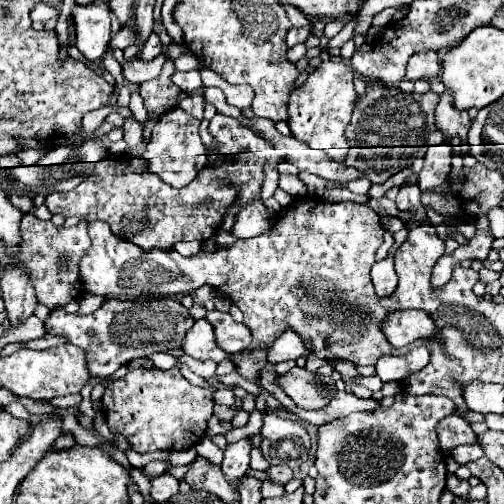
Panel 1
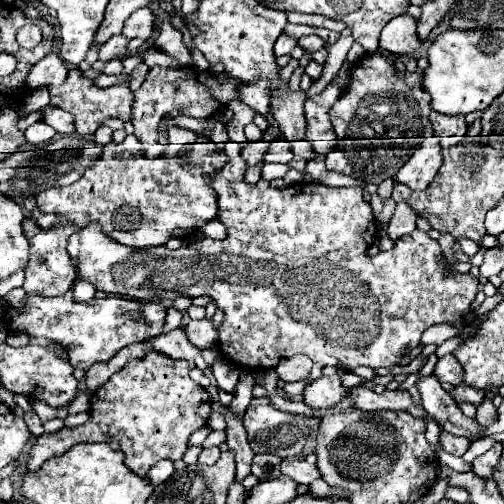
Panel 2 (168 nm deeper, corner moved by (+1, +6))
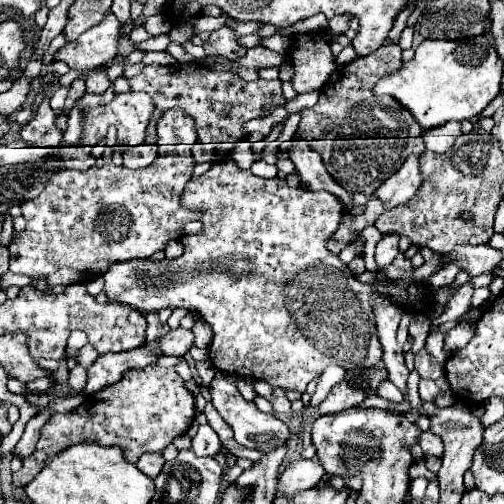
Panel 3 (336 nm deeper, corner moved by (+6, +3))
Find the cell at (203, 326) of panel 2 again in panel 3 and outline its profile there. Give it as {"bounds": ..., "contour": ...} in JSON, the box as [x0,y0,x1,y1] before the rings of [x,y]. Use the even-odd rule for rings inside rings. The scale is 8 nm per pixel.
{"bounds":[160,329,194,355],"contour":[[[170,329],[160,339],[160,351],[164,355],[188,355],[190,347],[194,345],[194,333],[190,329]]]}

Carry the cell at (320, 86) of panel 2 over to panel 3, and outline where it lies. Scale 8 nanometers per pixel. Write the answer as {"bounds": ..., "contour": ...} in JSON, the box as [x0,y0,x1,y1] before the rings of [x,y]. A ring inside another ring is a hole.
{"bounds":[278,113,300,141],"contour":[[[300,113],[290,114],[285,123],[282,137],[280,137],[278,140],[284,141],[287,139],[286,137],[288,137],[288,140],[292,139],[296,134],[296,130],[300,122],[300,119]]]}

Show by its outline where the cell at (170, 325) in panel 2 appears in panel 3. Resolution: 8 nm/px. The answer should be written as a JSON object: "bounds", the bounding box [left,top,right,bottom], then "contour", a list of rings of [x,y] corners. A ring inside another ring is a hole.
{"bounds":[146,313,164,343],"contour":[[[146,313],[146,321],[148,321],[146,343],[154,343],[154,341],[158,341],[160,335],[164,333],[164,325],[158,321],[158,313]]]}

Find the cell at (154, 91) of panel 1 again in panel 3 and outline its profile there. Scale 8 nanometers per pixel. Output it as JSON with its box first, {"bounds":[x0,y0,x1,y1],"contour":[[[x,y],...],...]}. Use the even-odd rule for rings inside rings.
{"bounds":[130,63,284,163],"contour":[[[176,63],[176,65],[146,65],[144,71],[136,77],[130,79],[130,87],[134,91],[144,91],[154,99],[154,115],[150,119],[150,127],[146,131],[146,143],[154,143],[156,141],[156,123],[162,117],[164,111],[178,107],[184,109],[192,115],[194,123],[196,123],[196,131],[198,133],[198,141],[192,145],[192,155],[196,159],[196,163],[216,163],[218,159],[224,159],[230,149],[232,143],[210,143],[214,141],[230,141],[236,142],[246,137],[246,133],[242,131],[242,123],[248,119],[256,119],[264,115],[264,105],[272,103],[274,107],[284,103],[284,95],[282,95],[282,81],[274,79],[274,81],[244,81],[238,73],[234,71],[212,71],[206,69],[200,63]]]}

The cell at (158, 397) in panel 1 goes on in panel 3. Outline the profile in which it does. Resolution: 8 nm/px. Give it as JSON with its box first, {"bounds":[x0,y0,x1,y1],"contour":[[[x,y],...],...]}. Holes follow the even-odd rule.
{"bounds":[12,367,196,487],"contour":[[[174,367],[130,369],[126,375],[102,391],[88,395],[86,401],[72,413],[54,413],[42,427],[40,441],[30,457],[22,461],[22,469],[12,475],[16,487],[24,487],[34,479],[48,457],[76,443],[118,445],[130,463],[138,463],[144,453],[162,453],[178,435],[184,435],[196,417],[194,395],[186,389]]]}

